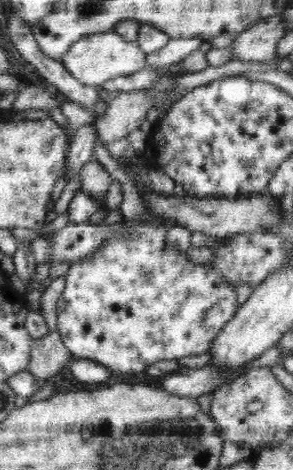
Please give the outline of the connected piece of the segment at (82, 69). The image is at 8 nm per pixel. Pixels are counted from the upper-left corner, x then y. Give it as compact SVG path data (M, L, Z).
M114 31L91 34L79 38L65 52L62 64L70 74L82 84L101 88L105 82L119 76L131 76L140 68L147 66L147 54L139 47L137 41L127 41Z

